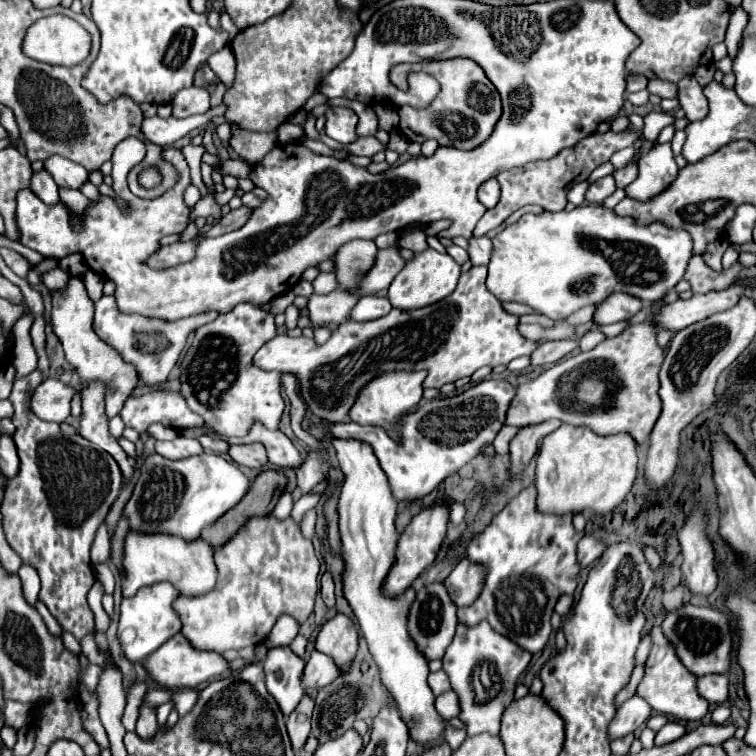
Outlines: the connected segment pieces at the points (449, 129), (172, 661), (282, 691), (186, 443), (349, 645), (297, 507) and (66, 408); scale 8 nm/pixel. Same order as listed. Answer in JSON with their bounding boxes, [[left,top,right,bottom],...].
[[390,59,502,149],[144,633,230,689],[264,647,306,717],[156,435,202,459],[316,613,358,667],[292,494,322,523],[32,379,76,423]]

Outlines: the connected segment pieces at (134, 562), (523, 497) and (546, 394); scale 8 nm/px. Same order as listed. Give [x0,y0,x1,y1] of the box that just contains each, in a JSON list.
[[122,531,216,597],[458,485,584,653],[506,309,664,445]]

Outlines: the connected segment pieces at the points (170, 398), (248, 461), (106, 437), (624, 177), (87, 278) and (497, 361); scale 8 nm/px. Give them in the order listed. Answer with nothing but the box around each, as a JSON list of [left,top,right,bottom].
[[120,389,204,433],[230,443,268,467],[80,381,134,485],[614,161,636,189],[84,269,104,301],[254,267,538,423]]

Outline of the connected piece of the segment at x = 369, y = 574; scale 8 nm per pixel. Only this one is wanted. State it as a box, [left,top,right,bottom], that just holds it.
[332,439,446,747]

